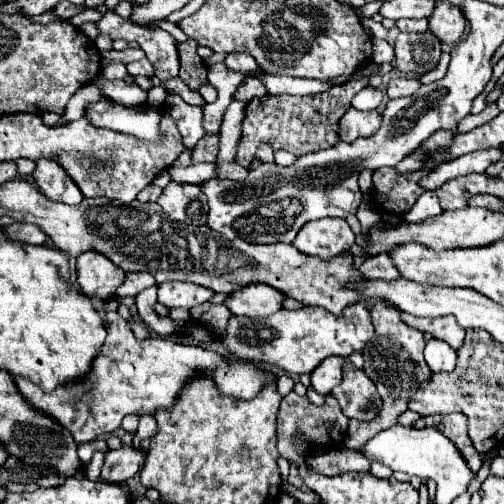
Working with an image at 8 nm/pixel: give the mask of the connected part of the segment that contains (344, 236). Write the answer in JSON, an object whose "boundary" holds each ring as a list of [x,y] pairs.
{"boundary":[[[345,219],[309,221],[309,225],[301,227],[293,245],[305,255],[317,255],[329,261],[355,245],[355,233],[349,229]]]}

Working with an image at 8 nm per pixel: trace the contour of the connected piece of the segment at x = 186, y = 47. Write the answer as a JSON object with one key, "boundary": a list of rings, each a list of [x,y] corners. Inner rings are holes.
{"boundary":[[[187,39],[185,43],[177,43],[177,53],[181,61],[179,77],[191,91],[199,91],[207,85],[207,69],[203,59],[197,55],[197,41]]]}

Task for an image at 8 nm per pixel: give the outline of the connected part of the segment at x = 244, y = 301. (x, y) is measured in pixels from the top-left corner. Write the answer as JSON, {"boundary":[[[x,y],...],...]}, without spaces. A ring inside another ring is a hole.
{"boundary":[[[249,285],[241,291],[231,293],[231,297],[225,301],[229,311],[233,315],[245,315],[245,317],[269,317],[283,309],[283,301],[287,297],[269,285]]]}

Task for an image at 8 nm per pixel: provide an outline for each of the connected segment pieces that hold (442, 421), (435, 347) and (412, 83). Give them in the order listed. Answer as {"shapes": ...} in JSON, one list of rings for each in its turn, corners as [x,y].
{"shapes":[[[[463,413],[427,415],[427,417],[421,417],[415,423],[415,427],[435,427],[443,435],[447,435],[457,445],[457,449],[463,453],[463,457],[467,459],[467,463],[469,463],[469,467],[473,471],[477,471],[483,465],[481,453],[477,453],[477,449],[473,449],[473,443],[469,441],[469,435],[467,435],[467,417]]],[[[431,337],[425,345],[425,361],[431,371],[453,371],[457,363],[457,351],[449,343]]],[[[399,77],[399,79],[391,79],[387,85],[387,95],[391,99],[397,97],[411,97],[417,89],[421,87],[421,81],[417,81],[415,77]]]]}

